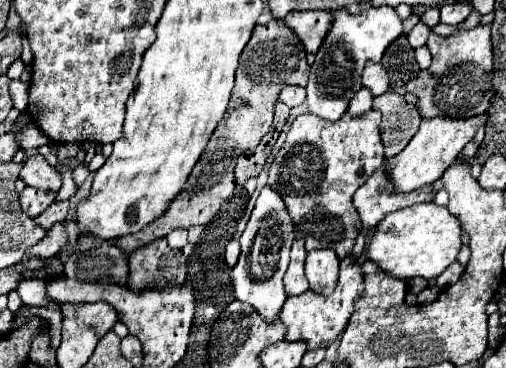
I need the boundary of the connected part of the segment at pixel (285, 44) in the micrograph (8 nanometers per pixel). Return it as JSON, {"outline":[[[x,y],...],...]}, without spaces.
{"outline":[[[271,20],[265,26],[255,26],[251,40],[247,42],[241,60],[239,60],[239,68],[237,68],[237,76],[235,76],[235,88],[231,94],[231,102],[227,108],[225,118],[219,122],[217,130],[213,132],[201,160],[199,166],[193,168],[193,174],[189,176],[187,182],[187,192],[183,192],[183,196],[179,196],[179,200],[173,200],[171,208],[159,218],[155,220],[149,228],[149,234],[131,234],[131,236],[123,236],[121,240],[115,240],[115,244],[131,254],[133,250],[167,236],[171,230],[175,228],[191,228],[195,224],[209,224],[213,220],[213,216],[219,212],[221,204],[233,194],[235,190],[235,164],[237,158],[249,150],[255,148],[261,138],[271,130],[271,122],[273,122],[273,106],[279,98],[281,88],[285,88],[287,84],[299,84],[305,86],[307,84],[307,76],[309,76],[309,64],[305,60],[307,52],[299,40],[299,36],[285,24],[285,20]]]}

